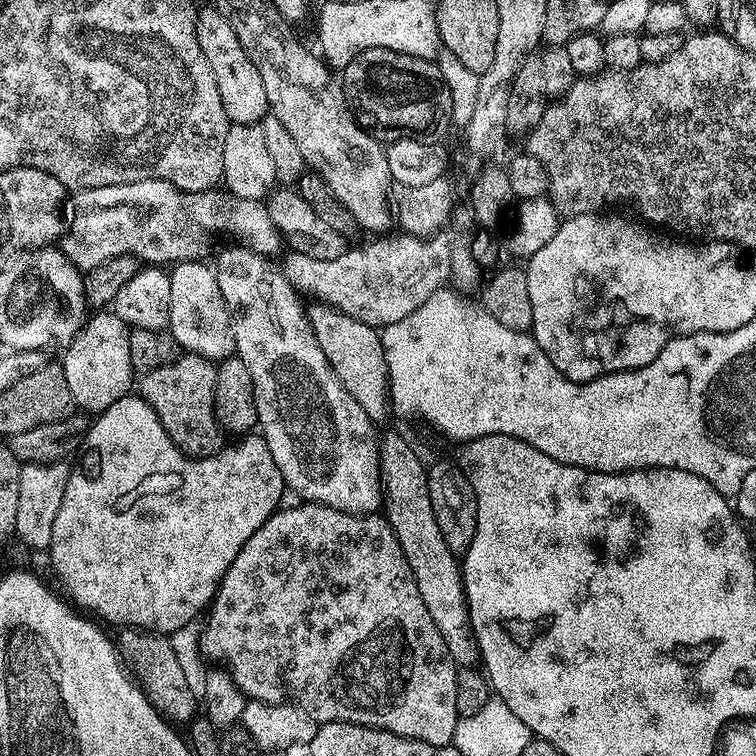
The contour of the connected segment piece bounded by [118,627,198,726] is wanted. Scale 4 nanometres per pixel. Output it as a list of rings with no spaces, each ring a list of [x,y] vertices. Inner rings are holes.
[[[121,627],[119,632],[118,655],[136,687],[165,720],[176,726],[187,725],[197,715],[198,697],[194,690],[190,690],[186,674],[182,674],[182,666],[178,666],[171,639],[167,635],[138,628]]]

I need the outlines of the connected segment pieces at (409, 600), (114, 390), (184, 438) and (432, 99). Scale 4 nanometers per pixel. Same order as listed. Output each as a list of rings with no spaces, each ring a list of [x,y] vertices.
[[[300,502],[297,508],[281,507],[279,510],[272,513],[260,529],[253,534],[251,538],[245,540],[244,548],[238,554],[238,558],[234,558],[234,562],[226,570],[226,574],[220,579],[220,586],[216,589],[216,595],[213,596],[210,607],[207,609],[206,617],[208,621],[202,624],[202,631],[200,633],[200,655],[212,661],[215,656],[220,656],[220,648],[224,648],[224,652],[228,652],[228,660],[232,660],[232,666],[228,672],[236,668],[231,678],[232,680],[238,678],[240,683],[236,686],[239,688],[244,684],[240,690],[243,692],[245,688],[248,691],[244,693],[245,696],[250,692],[256,692],[256,676],[260,676],[260,672],[268,672],[268,676],[276,676],[276,680],[284,680],[284,688],[288,688],[291,693],[290,701],[296,707],[302,709],[304,713],[315,720],[317,725],[329,724],[330,722],[338,722],[336,716],[344,716],[342,722],[347,724],[355,724],[358,720],[363,720],[364,725],[368,728],[377,728],[380,724],[386,726],[386,731],[395,728],[395,735],[399,736],[401,732],[406,732],[405,738],[407,740],[421,740],[435,748],[447,748],[452,744],[454,738],[454,730],[456,729],[456,721],[458,719],[456,714],[456,669],[458,665],[452,661],[450,650],[446,646],[446,642],[442,638],[442,634],[438,630],[438,626],[434,626],[434,618],[430,618],[430,610],[426,610],[426,602],[422,602],[422,594],[418,594],[418,582],[414,582],[414,570],[410,566],[410,562],[406,562],[406,554],[402,554],[402,546],[398,542],[396,532],[388,525],[387,519],[380,514],[357,514],[355,512],[343,512],[337,508],[328,508],[325,504],[318,504],[315,502]]]
[[[100,310],[92,315],[85,319],[80,333],[63,349],[62,363],[66,386],[70,386],[76,408],[88,414],[99,414],[114,406],[118,398],[129,395],[131,388],[128,387],[131,384],[133,387],[134,373],[130,366],[128,324],[111,310]]]
[[[182,354],[170,366],[161,366],[159,370],[150,370],[150,374],[140,376],[138,380],[138,395],[158,414],[158,422],[166,430],[166,434],[174,442],[185,456],[189,458],[203,458],[215,456],[222,447],[222,429],[216,422],[216,415],[212,409],[212,395],[214,394],[214,382],[216,381],[216,364],[207,360],[204,356]]]
[[[371,48],[359,52],[344,67],[342,83],[344,97],[356,117],[356,123],[378,141],[427,141],[432,137],[440,138],[447,128],[453,127],[450,86],[446,86],[439,66],[431,60],[414,58],[394,50]]]

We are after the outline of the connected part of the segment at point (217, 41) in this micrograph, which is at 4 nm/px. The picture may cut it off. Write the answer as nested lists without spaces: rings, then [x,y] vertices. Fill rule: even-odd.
[[[201,7],[196,14],[196,33],[198,46],[202,46],[202,54],[206,54],[210,70],[214,70],[218,94],[222,94],[222,106],[229,121],[233,124],[261,123],[270,112],[266,102],[266,86],[262,86],[262,74],[258,74],[258,66],[248,57],[246,50],[242,50],[242,42],[238,42],[230,22],[219,8]]]

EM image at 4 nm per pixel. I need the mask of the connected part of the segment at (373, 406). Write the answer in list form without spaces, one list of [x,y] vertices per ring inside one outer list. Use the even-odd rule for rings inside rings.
[[[312,302],[307,305],[308,321],[318,338],[318,346],[322,354],[326,354],[326,362],[330,362],[330,370],[342,382],[346,394],[366,410],[366,414],[374,422],[381,422],[390,416],[388,399],[388,367],[386,354],[382,350],[380,332],[366,326],[366,322],[358,322],[358,318],[350,318],[337,312],[328,304]]]

